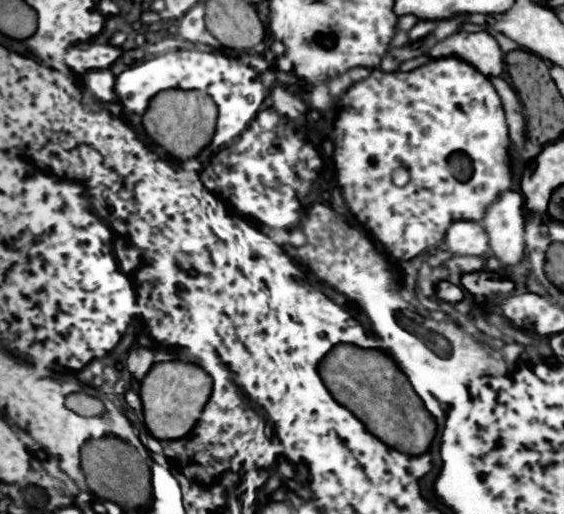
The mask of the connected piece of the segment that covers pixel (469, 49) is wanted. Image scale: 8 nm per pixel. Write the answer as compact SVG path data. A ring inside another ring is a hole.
M455 32L449 38L437 42L431 50L431 58L457 56L469 62L485 76L501 76L503 72L503 52L497 40L489 32Z

